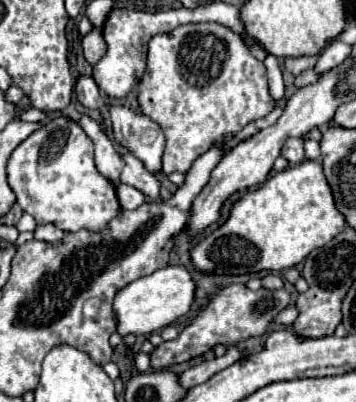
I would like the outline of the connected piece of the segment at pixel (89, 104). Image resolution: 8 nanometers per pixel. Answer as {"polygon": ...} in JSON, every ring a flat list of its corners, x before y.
{"polygon":[[80,76,74,84,74,94,86,108,96,110,104,106,104,96,100,94,100,88,96,86,92,76]]}

